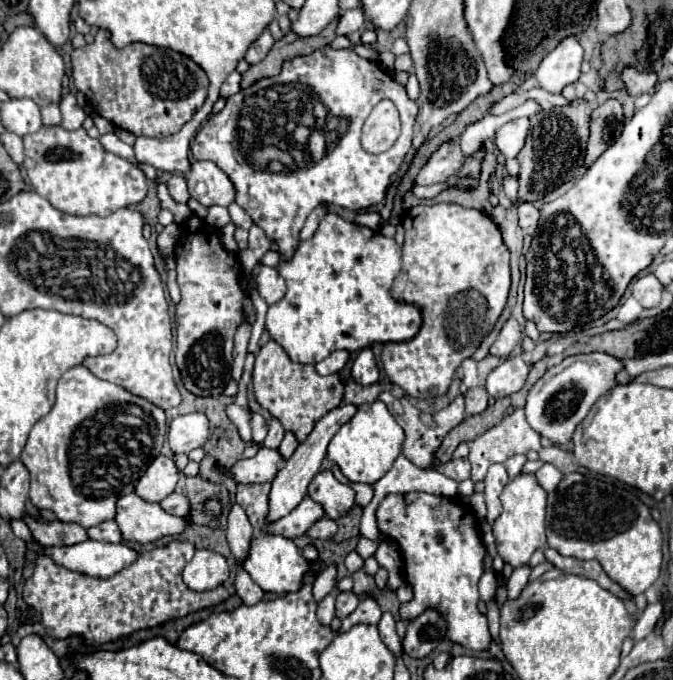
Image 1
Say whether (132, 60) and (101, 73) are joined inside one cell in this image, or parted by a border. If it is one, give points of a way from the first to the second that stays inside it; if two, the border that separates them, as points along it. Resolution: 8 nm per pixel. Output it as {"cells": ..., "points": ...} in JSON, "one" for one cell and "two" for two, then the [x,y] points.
{"cells":"one","points":[[122,62]]}

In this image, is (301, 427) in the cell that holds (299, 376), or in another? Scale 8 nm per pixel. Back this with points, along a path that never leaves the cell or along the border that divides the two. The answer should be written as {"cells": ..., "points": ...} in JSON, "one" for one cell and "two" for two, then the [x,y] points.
{"cells":"one","points":[[294,420]]}

